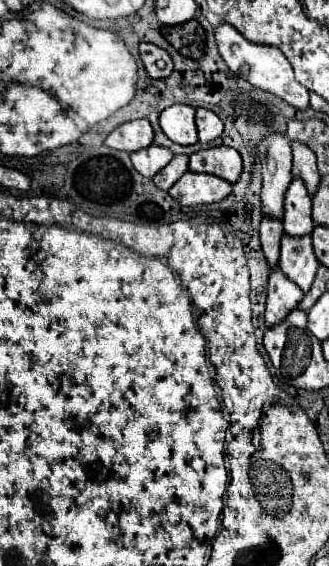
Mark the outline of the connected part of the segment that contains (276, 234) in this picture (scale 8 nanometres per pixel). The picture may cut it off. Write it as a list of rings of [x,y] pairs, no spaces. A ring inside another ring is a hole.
[[[263,218],[259,230],[261,230],[261,248],[265,252],[267,264],[269,264],[269,268],[277,268],[279,266],[279,242],[283,236],[283,224],[279,220]]]

